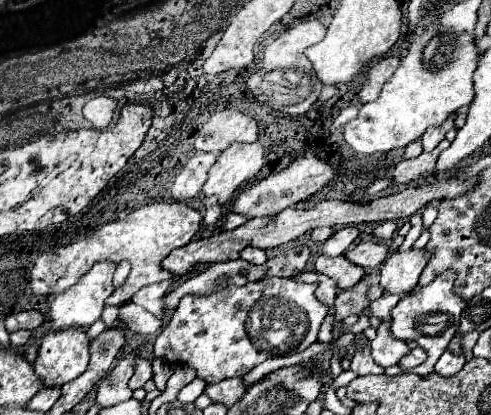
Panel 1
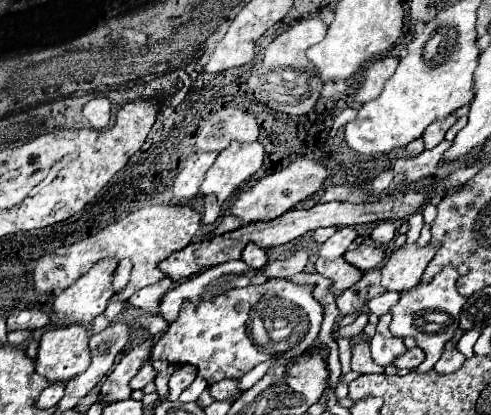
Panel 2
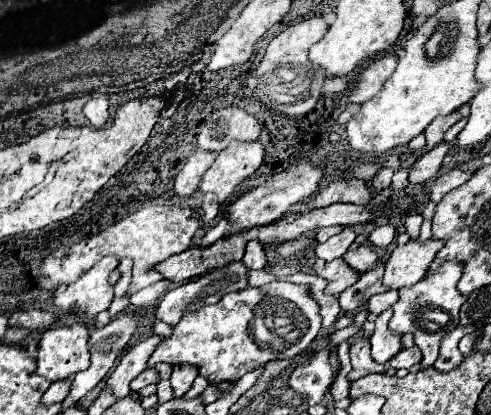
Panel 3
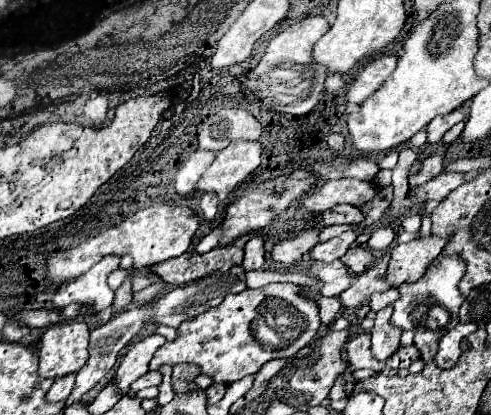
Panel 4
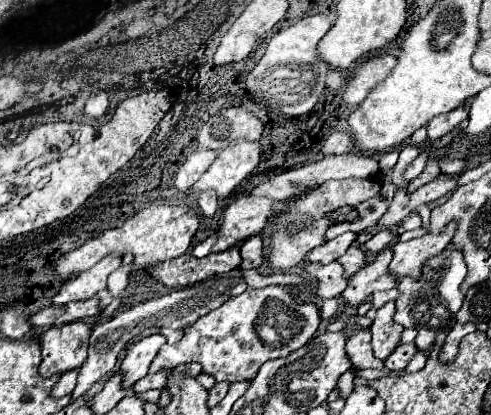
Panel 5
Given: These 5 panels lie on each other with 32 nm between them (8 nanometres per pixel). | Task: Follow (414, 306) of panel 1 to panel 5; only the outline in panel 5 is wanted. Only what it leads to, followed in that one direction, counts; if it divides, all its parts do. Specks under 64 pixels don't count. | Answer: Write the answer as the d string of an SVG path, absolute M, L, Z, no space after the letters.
M446 248L436 258L428 260L424 266L424 272L418 280L402 280L398 284L400 296L396 300L396 314L394 322L404 328L414 328L418 332L414 344L426 352L426 356L432 354L432 344L436 344L436 336L440 332L448 332L456 324L456 312L460 310L464 302L464 294L460 292L460 284L466 276L466 264L460 250Z

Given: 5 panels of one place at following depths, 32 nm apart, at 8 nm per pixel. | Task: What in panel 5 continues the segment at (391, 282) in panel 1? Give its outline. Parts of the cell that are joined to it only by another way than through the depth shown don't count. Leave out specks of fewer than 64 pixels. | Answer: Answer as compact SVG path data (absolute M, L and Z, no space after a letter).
M450 224L450 226L446 228L446 232L442 232L442 234L424 234L422 238L414 238L414 240L410 240L410 242L398 242L398 244L394 246L394 258L392 258L392 262L390 262L390 270L392 270L392 274L396 276L396 282L404 280L406 276L410 276L410 278L414 278L414 280L420 278L422 266L424 266L430 258L438 256L438 254L450 244L452 236L454 236L454 224Z

